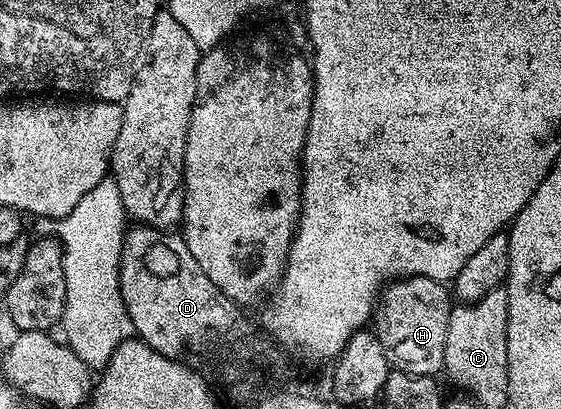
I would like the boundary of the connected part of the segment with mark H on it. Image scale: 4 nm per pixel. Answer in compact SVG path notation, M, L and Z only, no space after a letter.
M405 277L383 290L374 309L374 321L380 324L378 336L392 369L423 377L436 377L443 370L446 327L450 327L453 304L453 294L445 282L425 277Z

